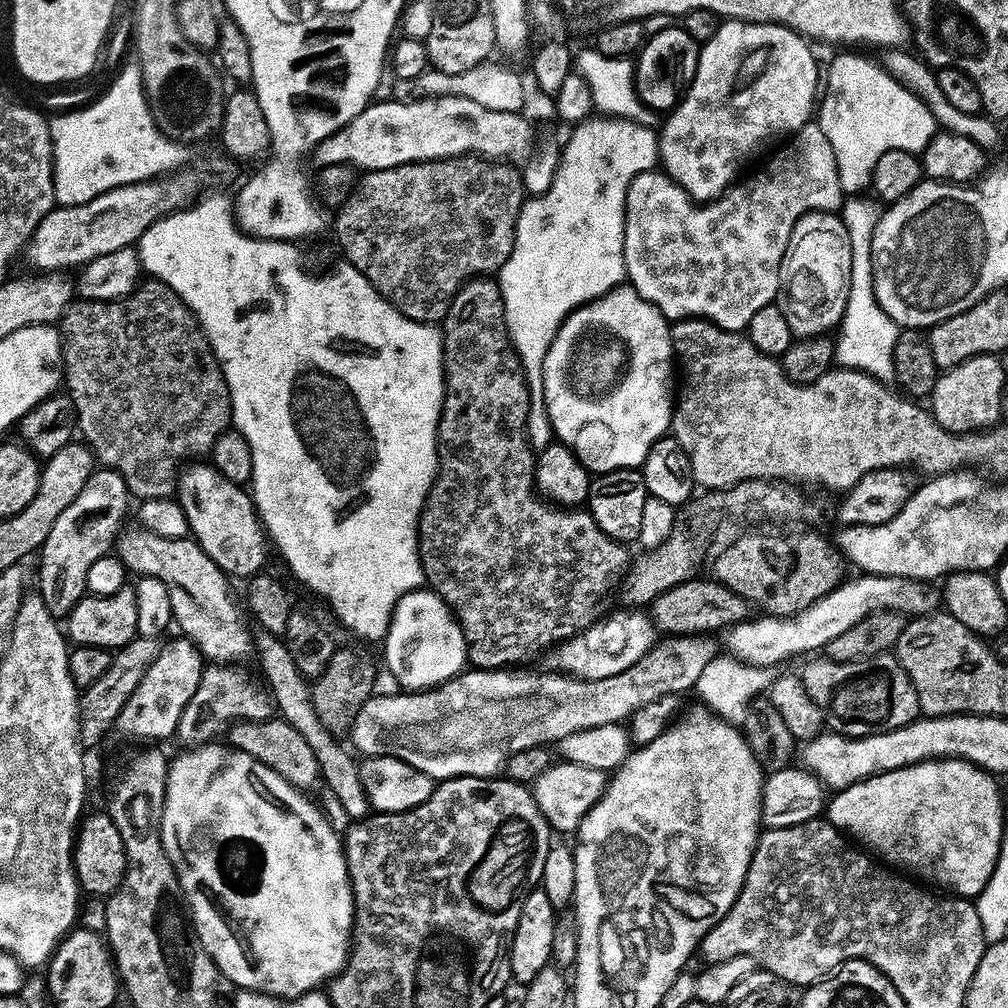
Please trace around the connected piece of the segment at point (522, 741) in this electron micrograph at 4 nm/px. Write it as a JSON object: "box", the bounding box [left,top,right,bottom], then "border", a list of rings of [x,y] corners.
{"box":[348,636,716,782],"border":[[[700,636],[673,637],[671,644],[662,642],[653,646],[640,661],[610,678],[584,680],[557,672],[516,674],[514,670],[470,668],[427,691],[373,694],[352,720],[348,738],[355,746],[353,749],[358,754],[362,753],[363,757],[398,757],[438,782],[460,776],[491,779],[505,769],[510,757],[522,750],[559,743],[562,738],[583,729],[621,723],[652,701],[661,701],[670,694],[691,691],[706,664],[716,654],[716,649],[708,640],[711,639]]]}

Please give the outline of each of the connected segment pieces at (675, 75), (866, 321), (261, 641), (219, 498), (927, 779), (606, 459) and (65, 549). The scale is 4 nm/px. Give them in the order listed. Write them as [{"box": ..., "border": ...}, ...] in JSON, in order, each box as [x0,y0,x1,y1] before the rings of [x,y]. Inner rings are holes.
[{"box":[634,26,701,114],"border":[[[673,26],[663,28],[660,32],[653,32],[643,41],[638,55],[634,60],[636,70],[636,93],[640,95],[647,108],[655,110],[657,113],[664,114],[676,107],[680,103],[681,96],[688,91],[689,84],[692,83],[696,67],[700,61],[701,45],[687,33],[683,26]]]},{"box":[835,194,901,382],"border":[[[852,194],[845,199],[838,215],[850,234],[850,290],[844,317],[840,319],[835,343],[835,363],[841,368],[856,368],[869,372],[875,380],[885,382],[894,377],[894,342],[901,329],[888,317],[886,310],[878,306],[872,281],[872,239],[880,221],[882,204],[868,194]]]},{"box":[253,629,371,819],"border":[[[257,629],[253,633],[253,649],[258,656],[260,668],[266,680],[265,685],[269,690],[273,705],[281,719],[294,726],[302,738],[310,745],[314,758],[318,761],[321,779],[330,788],[335,798],[340,802],[343,810],[350,816],[349,819],[365,819],[371,811],[371,804],[361,784],[359,763],[352,758],[353,753],[337,741],[333,733],[325,727],[318,718],[311,701],[311,687],[306,678],[301,675],[289,652],[288,645],[281,637],[270,634],[264,629]],[[352,755],[352,756],[351,756]]]},{"box":[174,462,270,578],"border":[[[192,462],[179,473],[174,496],[184,512],[191,539],[225,574],[251,578],[263,569],[260,567],[268,556],[268,548],[270,552],[270,544],[252,497],[241,485],[222,478],[211,463]]]},{"box":[826,760,1006,898],"border":[[[923,760],[839,789],[833,795],[836,797],[827,801],[826,819],[853,841],[861,840],[856,842],[861,845],[869,844],[864,846],[871,849],[881,861],[889,865],[897,864],[892,866],[909,873],[917,872],[921,881],[933,880],[949,893],[976,898],[983,893],[990,878],[997,875],[1000,843],[1006,838],[1004,800],[1000,797],[996,780],[993,773],[985,772],[969,760]]]},{"box":[538,286,674,473],"border":[[[631,286],[611,288],[605,296],[599,296],[596,300],[589,300],[581,304],[569,316],[566,316],[560,328],[556,331],[556,337],[552,339],[550,350],[546,354],[542,382],[538,386],[539,391],[544,391],[542,407],[548,413],[552,423],[555,439],[568,447],[586,467],[589,473],[613,472],[619,468],[640,468],[643,465],[646,454],[652,443],[669,431],[672,423],[672,410],[674,407],[674,388],[668,383],[674,380],[674,353],[672,350],[672,330],[670,321],[654,307],[646,298],[637,294]]]},{"box":[38,466,130,618],"border":[[[100,466],[95,469],[70,506],[66,507],[66,510],[63,510],[62,514],[55,519],[49,537],[46,538],[38,551],[38,558],[40,558],[38,595],[42,598],[42,602],[46,602],[46,610],[50,610],[52,616],[67,618],[76,604],[85,599],[86,593],[89,591],[87,572],[94,565],[94,562],[98,562],[99,559],[113,551],[122,530],[120,523],[123,522],[124,515],[128,512],[128,500],[130,501],[130,493],[124,479],[114,469]]]}]

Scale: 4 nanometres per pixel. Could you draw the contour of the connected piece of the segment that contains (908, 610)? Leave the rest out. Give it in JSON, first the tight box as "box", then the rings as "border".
{"box":[736,574,934,666],"border":[[[856,574],[856,577],[845,579],[830,594],[826,594],[818,602],[814,602],[806,610],[798,613],[797,616],[770,616],[761,615],[761,620],[755,618],[749,619],[747,622],[740,624],[740,632],[736,632],[736,648],[740,648],[740,652],[752,652],[752,666],[764,665],[771,666],[779,660],[788,660],[791,656],[800,656],[803,652],[812,652],[808,654],[816,654],[819,650],[827,649],[831,640],[838,638],[838,634],[850,630],[850,626],[854,626],[858,622],[862,622],[864,616],[870,616],[874,612],[894,612],[903,614],[908,618],[923,616],[933,611],[934,604],[928,597],[929,585],[922,580],[912,580],[910,577],[898,576],[879,576]]]}

